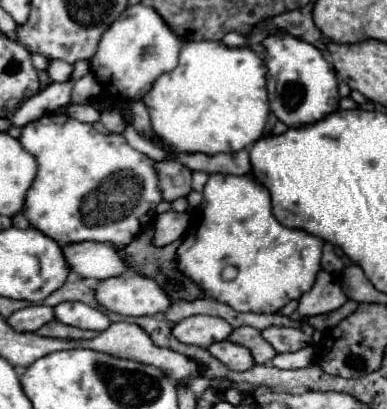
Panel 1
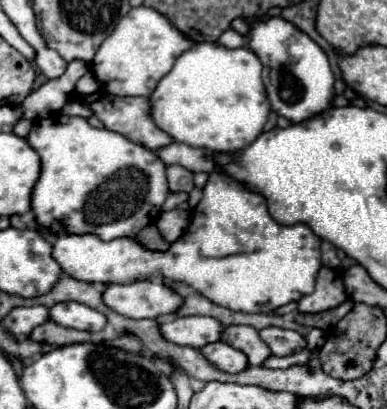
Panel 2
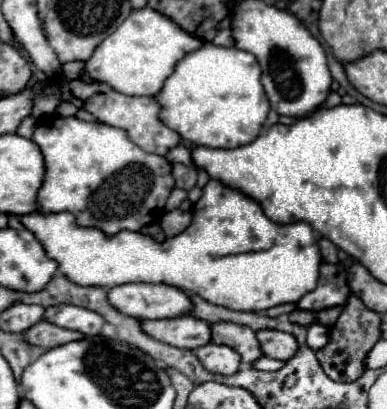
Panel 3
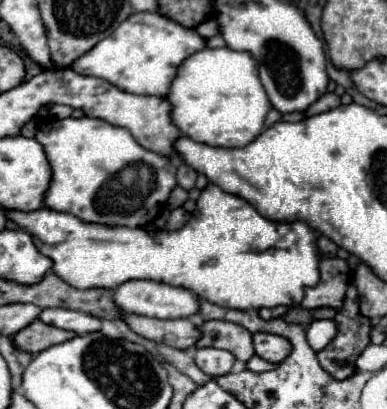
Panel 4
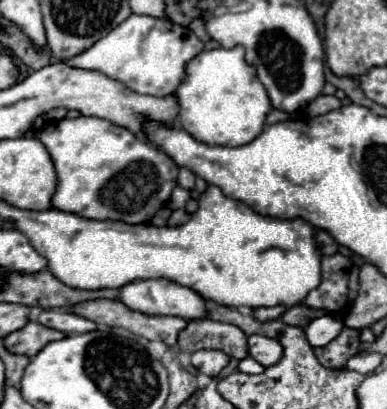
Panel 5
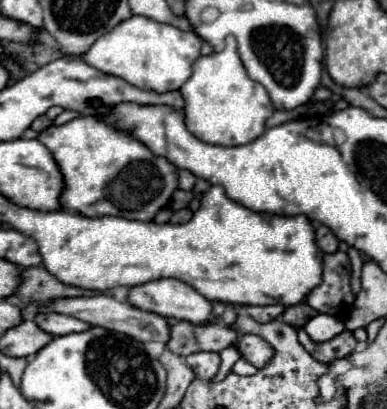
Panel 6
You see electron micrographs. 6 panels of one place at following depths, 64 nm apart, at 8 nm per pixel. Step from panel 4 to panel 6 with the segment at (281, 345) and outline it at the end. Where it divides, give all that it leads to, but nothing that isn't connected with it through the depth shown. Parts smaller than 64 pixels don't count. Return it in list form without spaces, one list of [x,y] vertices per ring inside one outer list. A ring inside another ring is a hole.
[[[254,334],[238,336],[238,350],[240,350],[242,358],[256,368],[264,368],[274,354],[272,346],[266,340],[262,340],[260,336],[254,336]]]

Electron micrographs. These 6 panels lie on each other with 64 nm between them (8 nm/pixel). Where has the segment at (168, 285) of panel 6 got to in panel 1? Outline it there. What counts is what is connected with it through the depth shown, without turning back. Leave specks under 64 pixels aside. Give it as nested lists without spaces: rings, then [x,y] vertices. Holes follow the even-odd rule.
[[[136,272],[102,280],[96,290],[96,300],[106,310],[122,316],[154,316],[166,312],[172,304],[156,280]]]

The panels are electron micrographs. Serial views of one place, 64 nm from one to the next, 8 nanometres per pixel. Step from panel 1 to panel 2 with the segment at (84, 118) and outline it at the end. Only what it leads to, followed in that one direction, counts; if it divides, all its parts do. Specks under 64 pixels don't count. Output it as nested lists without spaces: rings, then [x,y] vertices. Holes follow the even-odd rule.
[[[70,100],[70,102],[66,102],[66,104],[62,106],[60,112],[62,112],[62,114],[68,114],[68,116],[82,116],[82,118],[92,116],[92,112],[90,112],[84,104],[80,104],[78,100]]]

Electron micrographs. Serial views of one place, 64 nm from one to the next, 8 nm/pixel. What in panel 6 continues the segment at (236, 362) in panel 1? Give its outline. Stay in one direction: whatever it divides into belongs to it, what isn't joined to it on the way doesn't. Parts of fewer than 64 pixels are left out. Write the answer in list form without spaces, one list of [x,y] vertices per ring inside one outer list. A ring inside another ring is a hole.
[[[196,352],[186,356],[184,360],[200,380],[212,380],[220,366],[220,356],[216,352]]]

